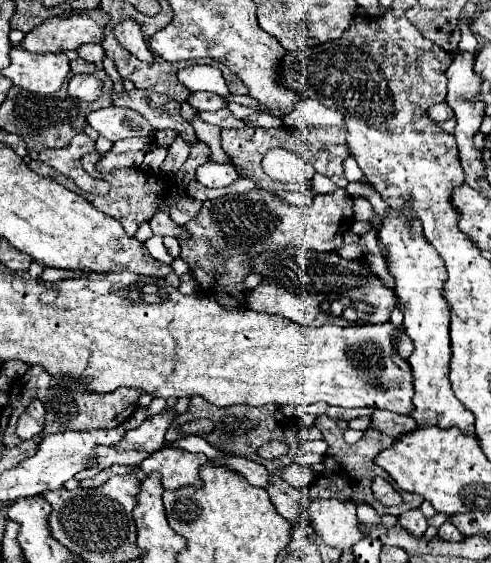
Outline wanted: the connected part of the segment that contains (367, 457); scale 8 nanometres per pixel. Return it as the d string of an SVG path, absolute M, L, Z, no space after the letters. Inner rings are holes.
M319 416L315 426L321 431L322 439L328 443L328 451L325 455L325 472L317 478L317 498L341 498L341 500L351 500L351 502L367 502L371 504L381 516L383 514L395 514L399 516L405 510L419 508L424 501L422 496L411 493L403 496L403 502L399 506L383 506L379 500L373 498L371 492L371 480L375 476L375 454L379 454L385 448L391 448L395 444L393 436L387 436L379 430L365 430L363 438L357 444L347 444L343 440L343 432L349 428L345 420L331 420L327 416ZM333 433L337 433L334 435Z

